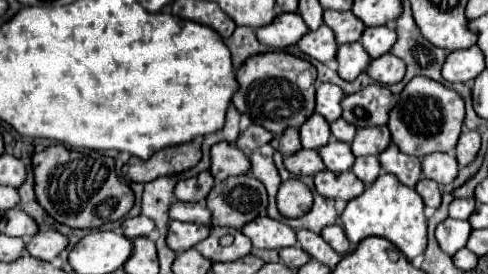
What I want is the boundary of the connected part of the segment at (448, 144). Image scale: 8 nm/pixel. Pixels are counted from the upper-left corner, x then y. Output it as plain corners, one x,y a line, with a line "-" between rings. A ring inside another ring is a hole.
415,77
407,83
395,109
389,115
389,129
393,143
401,149
401,153
425,157
429,153
453,153
457,139
461,135
465,119
465,101
455,91
427,77

